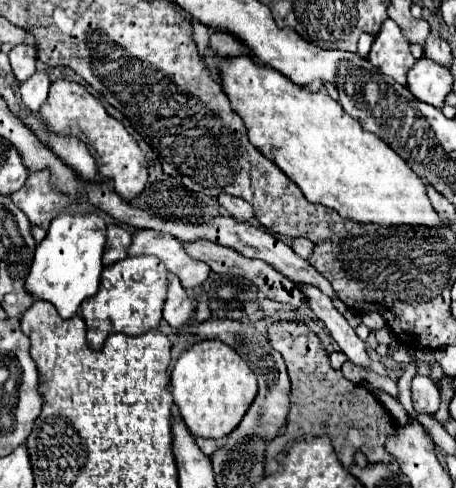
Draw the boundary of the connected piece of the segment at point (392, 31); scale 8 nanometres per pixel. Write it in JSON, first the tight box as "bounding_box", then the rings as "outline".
{"bounding_box":[369,18,417,84],"outline":[[[387,18],[375,36],[375,42],[369,52],[369,62],[377,66],[383,74],[391,76],[395,82],[405,84],[407,72],[413,68],[417,58],[409,50],[409,40],[401,34],[401,28]]]}

